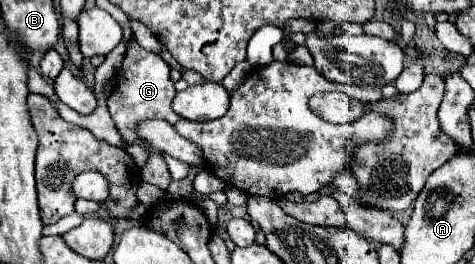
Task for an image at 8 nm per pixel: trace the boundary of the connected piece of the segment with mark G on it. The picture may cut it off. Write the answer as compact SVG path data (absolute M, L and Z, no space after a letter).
M131 37L127 41L127 53L123 57L121 69L115 75L115 87L113 87L113 93L107 99L107 105L109 105L109 113L111 113L113 121L115 121L115 127L119 129L121 137L129 145L143 143L137 137L137 121L143 121L143 119L165 119L171 125L179 121L179 117L171 109L171 101L173 101L177 91L175 91L173 81L169 79L169 71L171 71L169 65L161 59L159 53L143 49L135 41L135 37Z

